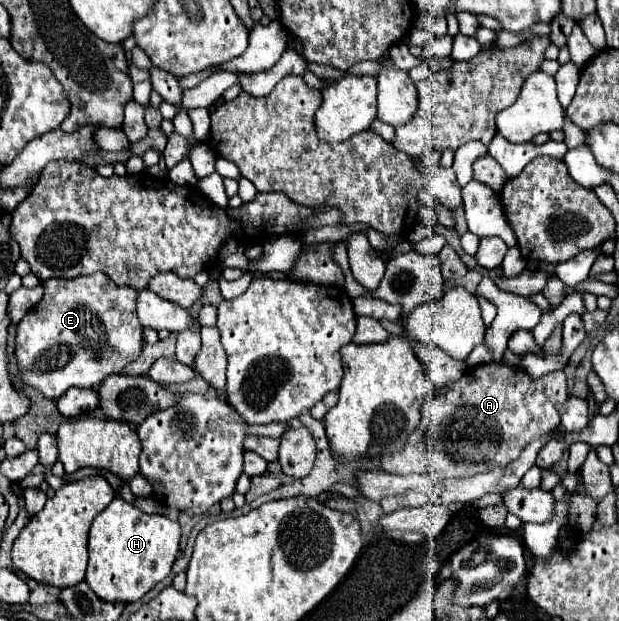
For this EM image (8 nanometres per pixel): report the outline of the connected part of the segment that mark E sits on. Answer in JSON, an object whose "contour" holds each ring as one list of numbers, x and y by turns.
{"contour":[[102,273,82,275,74,279,49,279,44,287,44,299,26,313,16,333,16,359,22,369,22,379,30,387,42,391,50,399,60,399,70,387,96,389,104,377,122,373,128,363,138,359,140,341,144,345,144,327,136,315,138,291,134,287,116,285]]}

